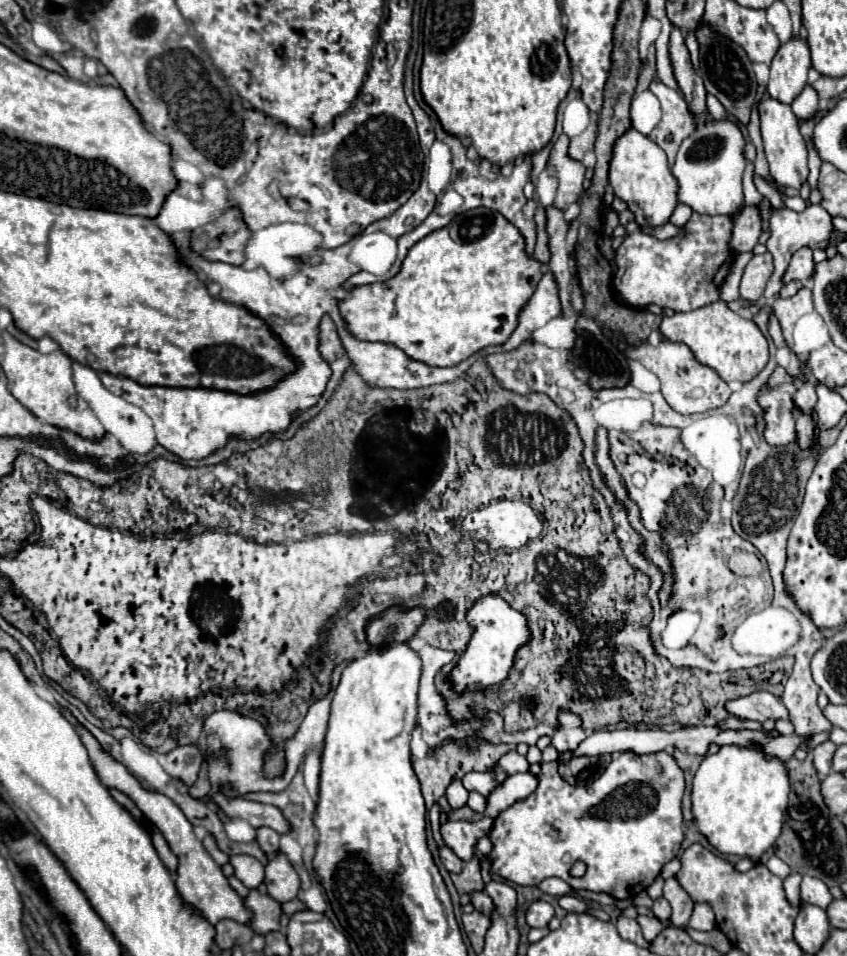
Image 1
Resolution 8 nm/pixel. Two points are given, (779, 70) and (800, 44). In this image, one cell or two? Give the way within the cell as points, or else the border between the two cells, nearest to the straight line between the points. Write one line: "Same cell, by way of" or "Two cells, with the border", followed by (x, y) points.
Same cell, by way of (786, 56), (796, 43)

